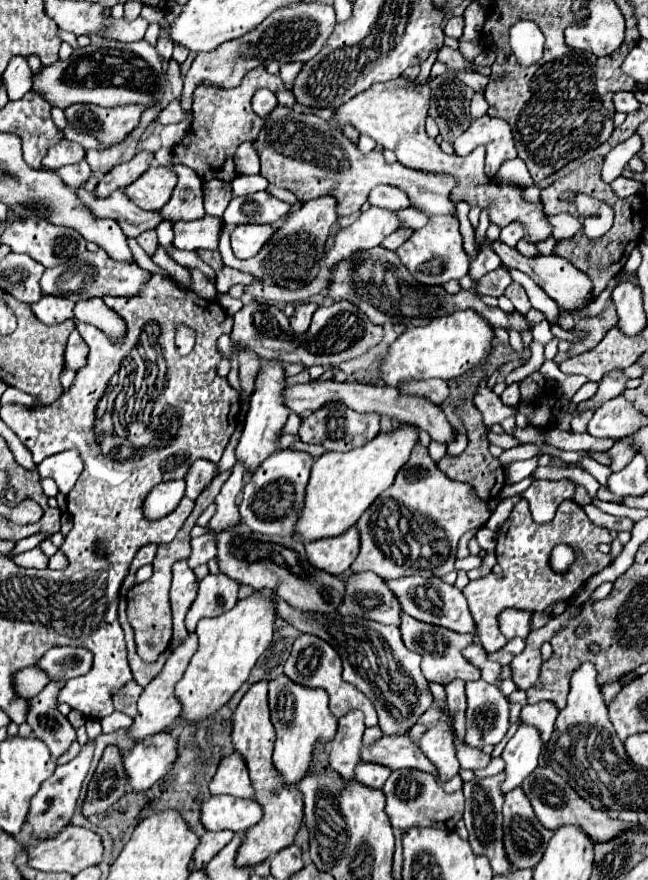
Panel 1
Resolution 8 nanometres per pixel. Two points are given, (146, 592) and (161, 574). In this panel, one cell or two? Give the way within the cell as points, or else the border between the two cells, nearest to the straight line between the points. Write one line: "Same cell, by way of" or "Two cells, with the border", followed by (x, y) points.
Same cell, by way of (156, 585)

